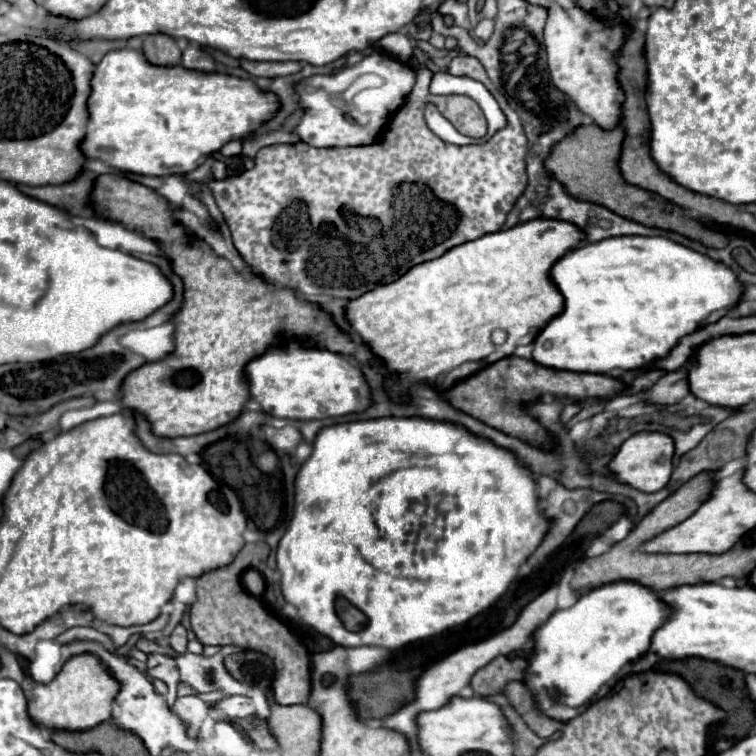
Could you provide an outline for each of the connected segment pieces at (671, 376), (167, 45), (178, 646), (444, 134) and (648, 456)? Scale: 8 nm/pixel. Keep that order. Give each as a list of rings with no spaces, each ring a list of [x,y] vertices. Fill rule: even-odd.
[[[676,370],[664,374],[654,386],[644,390],[648,394],[648,404],[676,404],[688,394],[686,370]]]
[[[152,34],[144,38],[144,56],[154,66],[178,66],[180,64],[180,48],[174,38],[164,34]]]
[[[176,626],[174,632],[168,636],[170,640],[170,646],[176,650],[176,652],[186,652],[186,644],[188,644],[188,638],[186,638],[186,630],[184,626]]]
[[[428,104],[428,106],[426,106],[424,118],[426,118],[428,128],[430,128],[440,140],[444,140],[444,142],[448,142],[448,144],[458,144],[458,142],[462,142],[462,140],[468,138],[468,136],[460,134],[460,132],[438,112],[438,108],[436,108],[434,104]]]
[[[642,430],[642,432],[636,432],[634,436],[630,436],[620,446],[616,456],[608,462],[608,470],[610,470],[612,478],[620,484],[632,486],[640,492],[658,492],[670,480],[672,458],[674,458],[674,440],[668,434]]]

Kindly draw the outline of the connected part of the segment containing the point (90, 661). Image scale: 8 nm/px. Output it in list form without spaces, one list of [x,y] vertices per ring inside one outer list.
[[[80,654],[68,660],[50,684],[34,684],[32,692],[26,696],[28,716],[36,726],[46,730],[90,730],[92,726],[98,726],[112,716],[112,698],[118,694],[118,690],[118,682],[96,656]]]

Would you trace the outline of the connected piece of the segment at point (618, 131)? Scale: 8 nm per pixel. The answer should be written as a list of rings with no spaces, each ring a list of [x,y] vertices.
[[[596,124],[578,126],[568,136],[564,136],[560,142],[554,144],[550,154],[544,158],[544,168],[558,182],[562,182],[564,190],[576,200],[594,202],[598,206],[612,210],[614,214],[618,214],[622,218],[634,220],[644,226],[678,232],[708,248],[724,248],[728,244],[728,236],[704,228],[698,220],[684,216],[678,206],[670,204],[668,200],[660,198],[658,194],[652,194],[648,190],[642,190],[642,188],[636,188],[636,186],[630,186],[624,182],[624,178],[620,176],[620,170],[618,170],[622,138],[624,138],[622,126],[616,126],[612,130],[602,130]]]

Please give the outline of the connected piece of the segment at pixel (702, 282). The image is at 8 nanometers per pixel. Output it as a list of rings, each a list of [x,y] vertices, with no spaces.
[[[664,236],[606,238],[604,242],[582,244],[554,262],[550,268],[550,282],[562,294],[564,310],[554,316],[534,340],[532,360],[548,368],[592,374],[610,374],[616,368],[644,368],[654,358],[666,356],[682,336],[728,314],[742,294],[742,284],[728,266]]]

